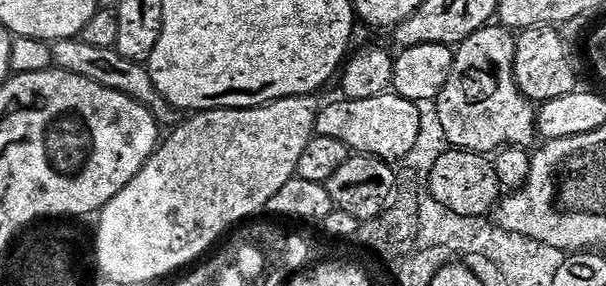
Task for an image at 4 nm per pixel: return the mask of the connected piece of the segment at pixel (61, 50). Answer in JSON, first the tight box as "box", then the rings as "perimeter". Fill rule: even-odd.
{"box":[52,37,175,123],"perimeter":[[[72,37],[62,41],[52,42],[53,65],[63,71],[71,71],[75,75],[83,75],[87,79],[95,79],[103,87],[111,87],[111,91],[119,91],[147,107],[153,112],[158,122],[165,123],[175,116],[175,110],[165,96],[153,85],[153,80],[148,68],[140,61],[123,59],[123,55],[117,53],[116,48],[104,49],[103,47],[91,47],[80,39]]]}

